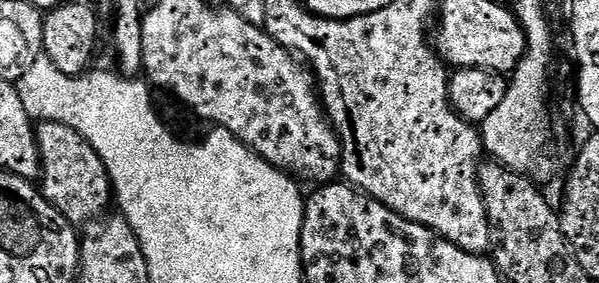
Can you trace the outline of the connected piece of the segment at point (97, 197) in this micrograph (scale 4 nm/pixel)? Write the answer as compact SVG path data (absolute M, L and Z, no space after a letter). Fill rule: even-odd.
M54 120L38 123L35 133L37 155L41 161L39 188L45 199L54 204L74 226L84 225L90 218L100 217L100 212L108 206L109 200L111 204L111 181L99 154L95 154L93 147L74 128Z

